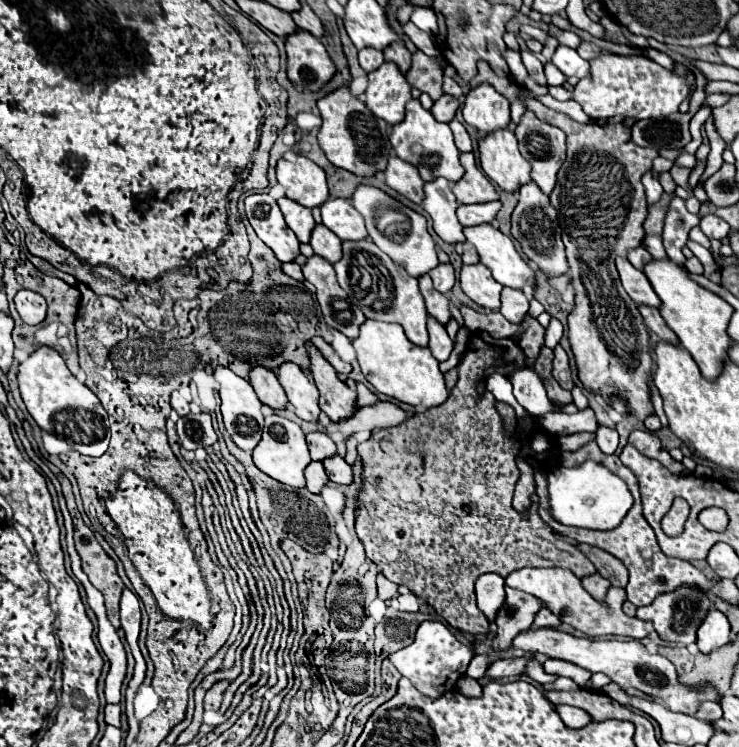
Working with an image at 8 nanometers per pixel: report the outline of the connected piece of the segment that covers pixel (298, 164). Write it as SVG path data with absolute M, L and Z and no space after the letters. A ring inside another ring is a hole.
M297 155L295 163L281 159L277 163L277 181L285 187L285 195L307 207L321 207L329 199L327 179L321 167L307 161L303 155Z

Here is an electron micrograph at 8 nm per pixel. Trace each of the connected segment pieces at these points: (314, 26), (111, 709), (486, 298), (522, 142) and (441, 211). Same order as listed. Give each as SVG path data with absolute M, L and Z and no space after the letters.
M303 5L303 9L297 11L297 13L291 15L291 17L295 19L295 23L297 23L303 31L309 31L309 33L315 35L315 37L321 37L321 35L323 35L323 23L321 23L321 19L319 19L307 5Z
M107 705L105 707L105 721L107 721L107 725L121 727L121 711L119 711L119 705Z
M483 263L463 265L461 289L471 301L475 301L477 305L481 305L489 311L497 311L501 307L499 295L501 295L503 287L499 283L495 283L495 279L491 277L491 271Z
M525 111L515 127L515 135L521 155L531 163L531 179L549 195L555 187L555 175L565 161L565 133Z
M435 179L431 183L425 183L423 209L431 215L435 233L449 245L465 241L463 227L455 215L457 207L459 201L451 191L451 183L447 183L445 179Z

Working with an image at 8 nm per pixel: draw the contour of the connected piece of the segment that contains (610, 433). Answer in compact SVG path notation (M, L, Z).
M599 427L597 433L595 433L595 437L597 437L597 445L599 445L599 449L601 449L603 453L607 453L607 455L609 455L609 453L615 453L617 443L619 443L619 435L617 435L615 429Z

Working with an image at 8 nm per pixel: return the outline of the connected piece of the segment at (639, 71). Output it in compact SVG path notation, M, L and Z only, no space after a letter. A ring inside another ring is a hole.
M601 55L599 59L595 59L595 63L591 63L591 79L581 79L575 85L573 99L591 119L609 119L613 115L647 119L675 113L681 101L689 97L689 93L691 85L683 75L663 69L643 55Z

